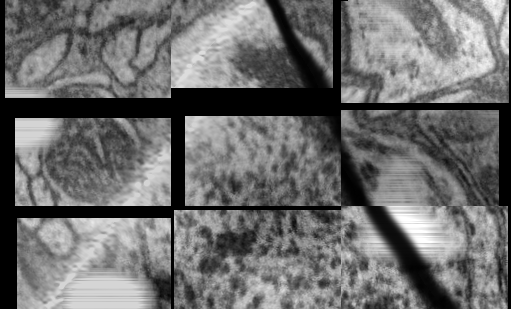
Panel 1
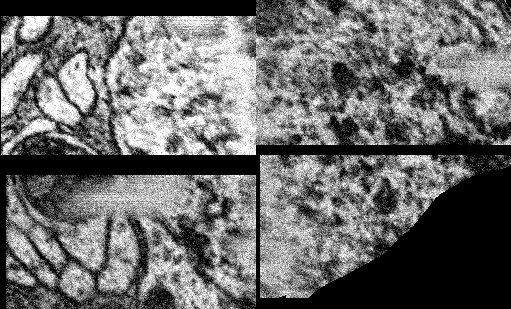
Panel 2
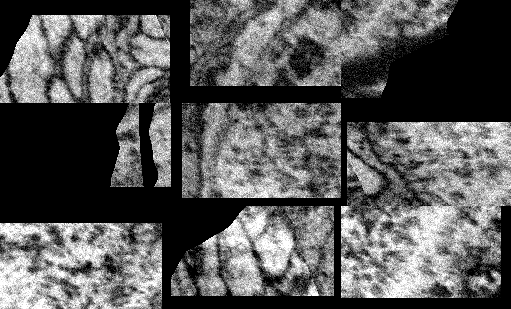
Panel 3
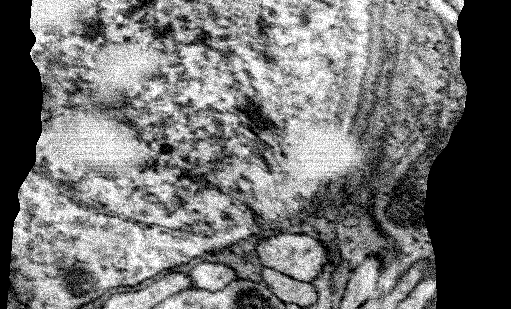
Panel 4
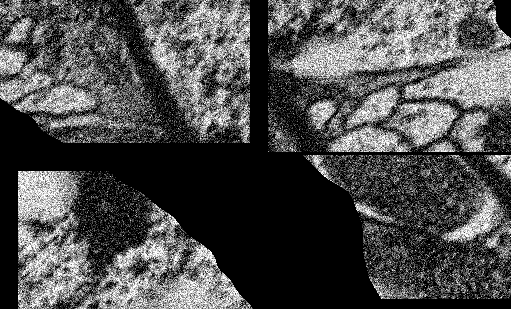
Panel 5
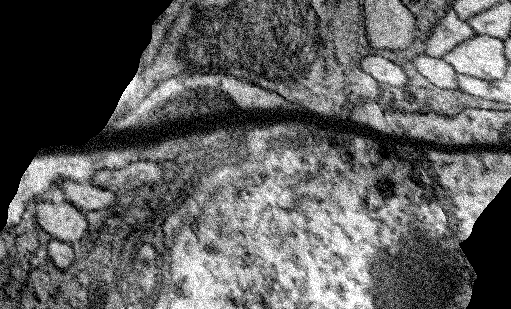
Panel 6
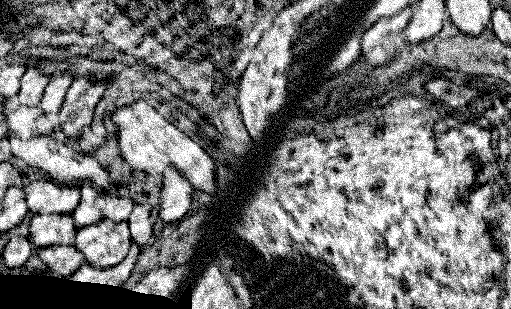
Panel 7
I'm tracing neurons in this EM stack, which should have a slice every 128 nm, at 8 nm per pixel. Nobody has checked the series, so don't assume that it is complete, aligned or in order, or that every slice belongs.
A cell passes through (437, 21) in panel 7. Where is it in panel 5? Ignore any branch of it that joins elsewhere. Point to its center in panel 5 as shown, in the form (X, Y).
(8, 91)

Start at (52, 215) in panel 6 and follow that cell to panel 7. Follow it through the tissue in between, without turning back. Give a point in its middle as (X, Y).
(466, 4)

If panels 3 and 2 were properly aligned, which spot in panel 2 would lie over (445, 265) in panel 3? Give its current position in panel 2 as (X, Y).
(386, 177)

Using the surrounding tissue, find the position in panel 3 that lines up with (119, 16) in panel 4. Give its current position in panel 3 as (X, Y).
(451, 266)

